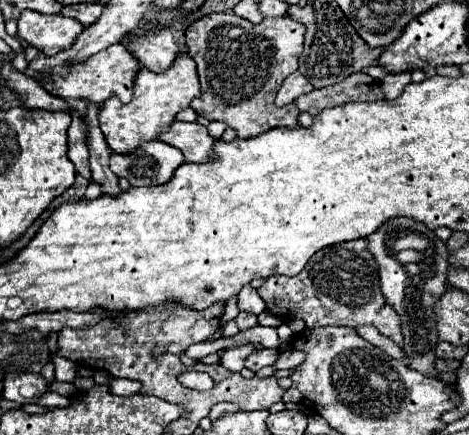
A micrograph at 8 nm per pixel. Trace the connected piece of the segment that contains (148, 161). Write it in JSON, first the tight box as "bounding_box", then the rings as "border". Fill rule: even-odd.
{"bounding_box":[111,139,183,187],"border":[[[157,139],[143,143],[141,147],[133,149],[131,153],[125,153],[125,155],[113,153],[111,155],[111,171],[117,177],[125,177],[131,185],[139,185],[139,187],[167,183],[179,165],[183,165],[183,153],[177,147],[167,145],[163,141],[157,141]]]}

